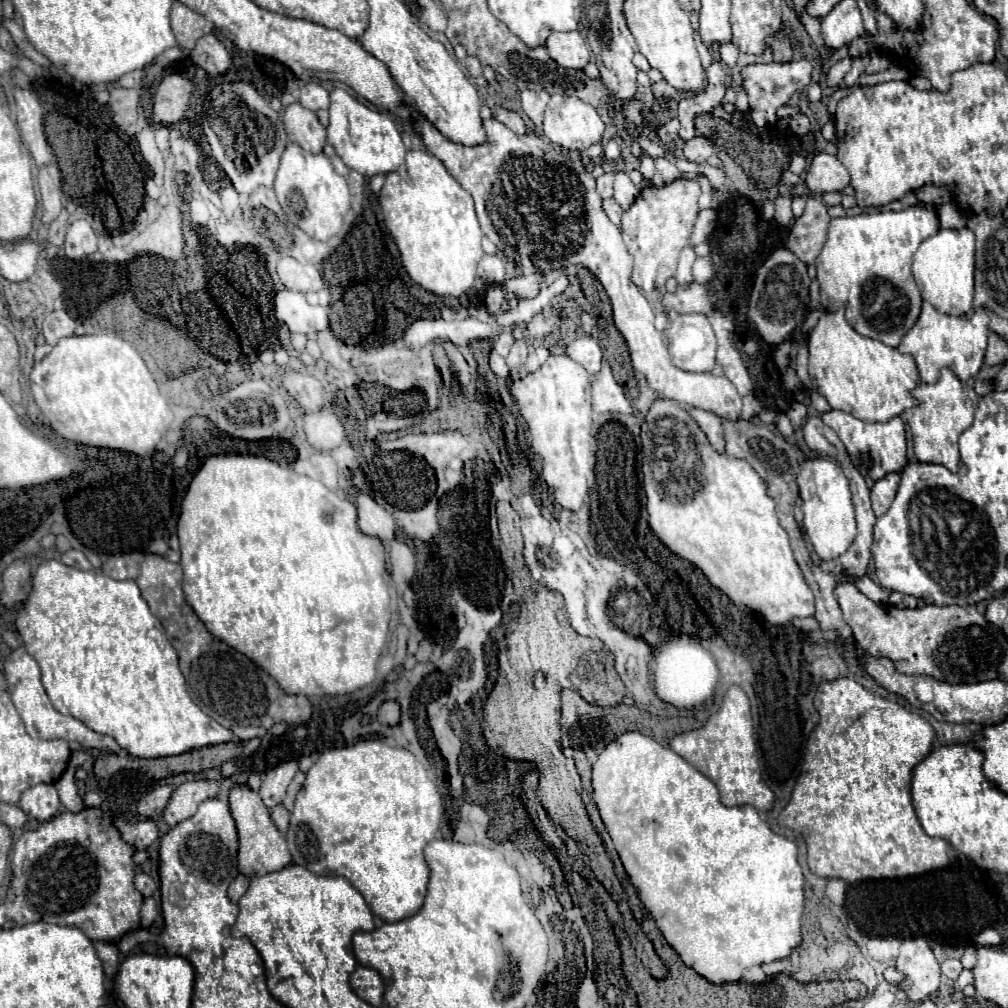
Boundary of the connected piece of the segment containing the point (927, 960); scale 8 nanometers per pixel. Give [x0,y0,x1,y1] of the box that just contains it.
[896,938,940,1002]

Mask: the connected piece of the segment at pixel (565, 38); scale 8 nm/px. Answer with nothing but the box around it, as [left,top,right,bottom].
[546,30,592,70]

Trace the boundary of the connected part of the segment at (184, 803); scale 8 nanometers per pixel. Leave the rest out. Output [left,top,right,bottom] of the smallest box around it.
[164,780,218,828]

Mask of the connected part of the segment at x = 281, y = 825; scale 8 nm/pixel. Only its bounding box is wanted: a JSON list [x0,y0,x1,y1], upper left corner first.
[270,804,290,834]

